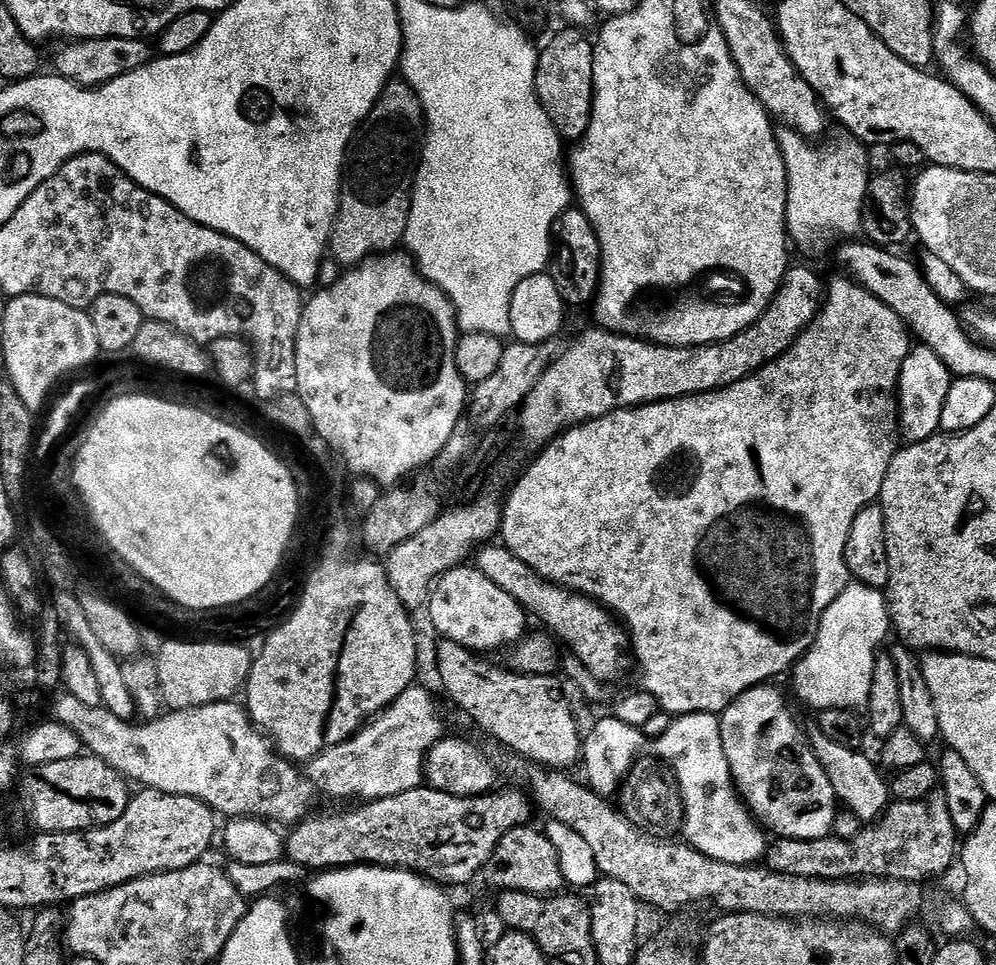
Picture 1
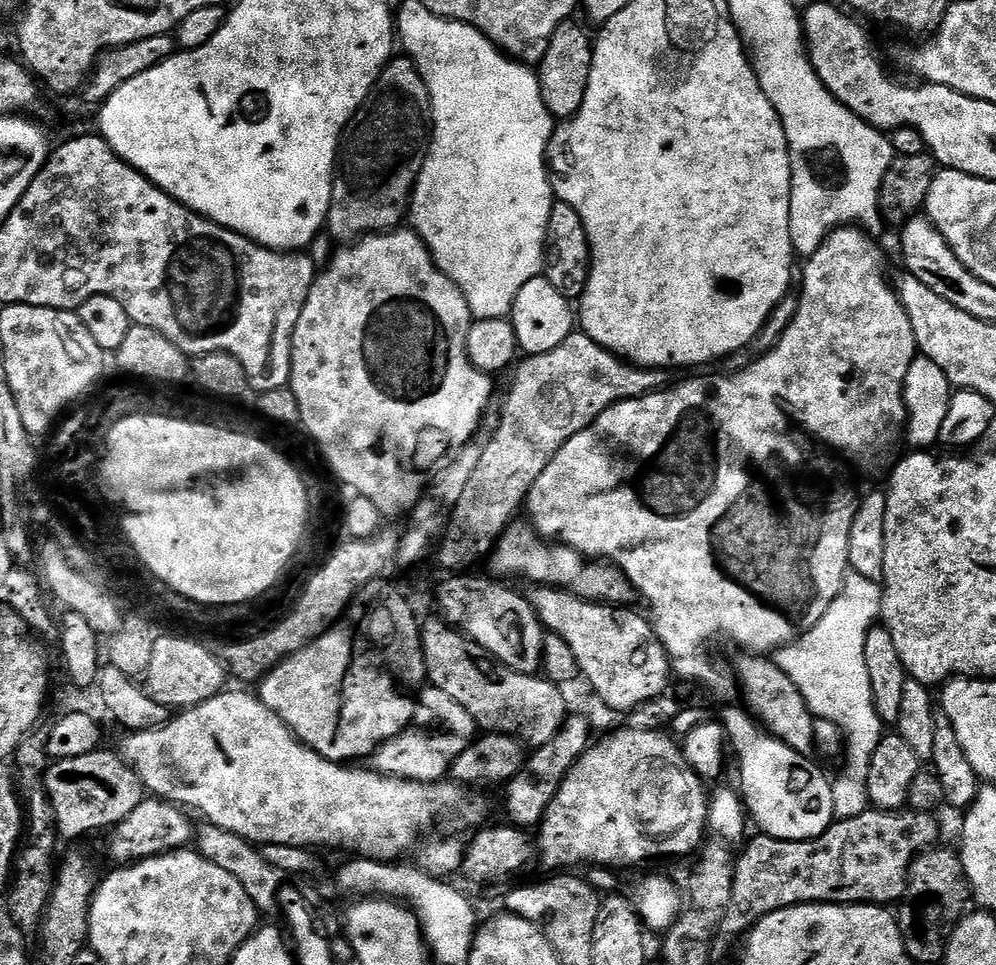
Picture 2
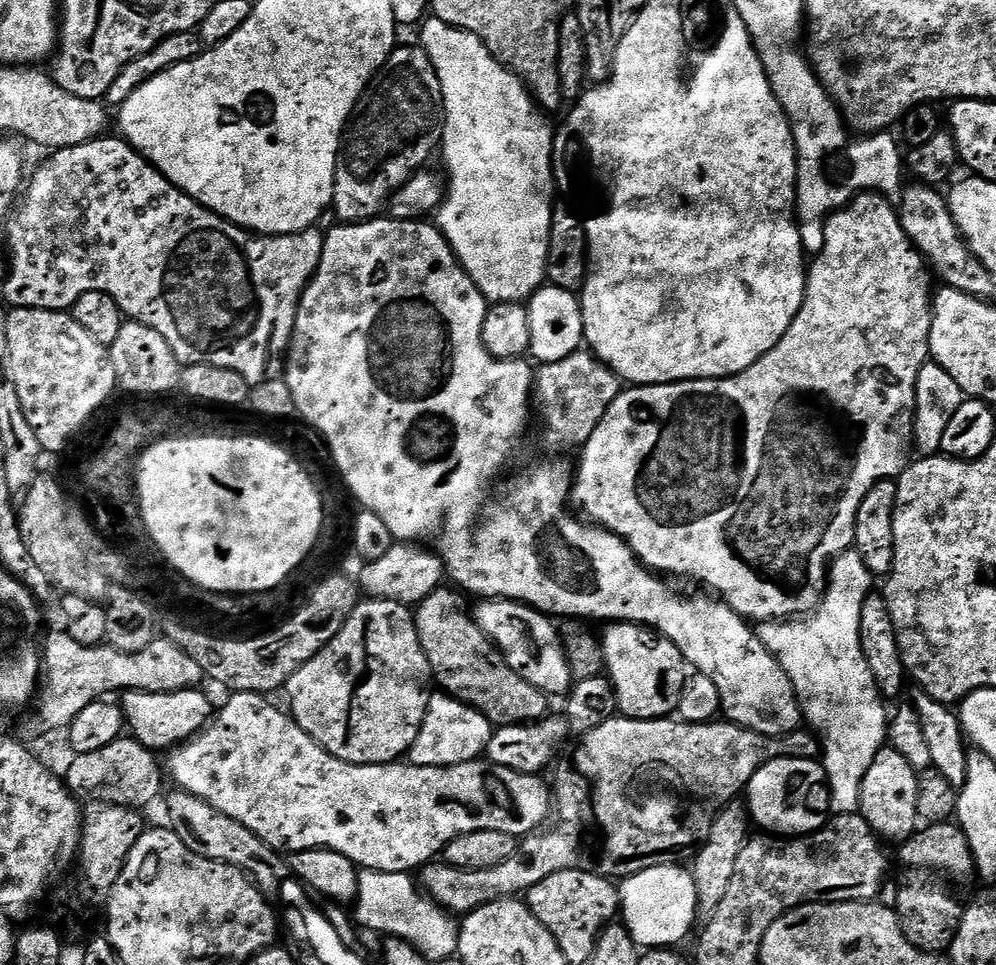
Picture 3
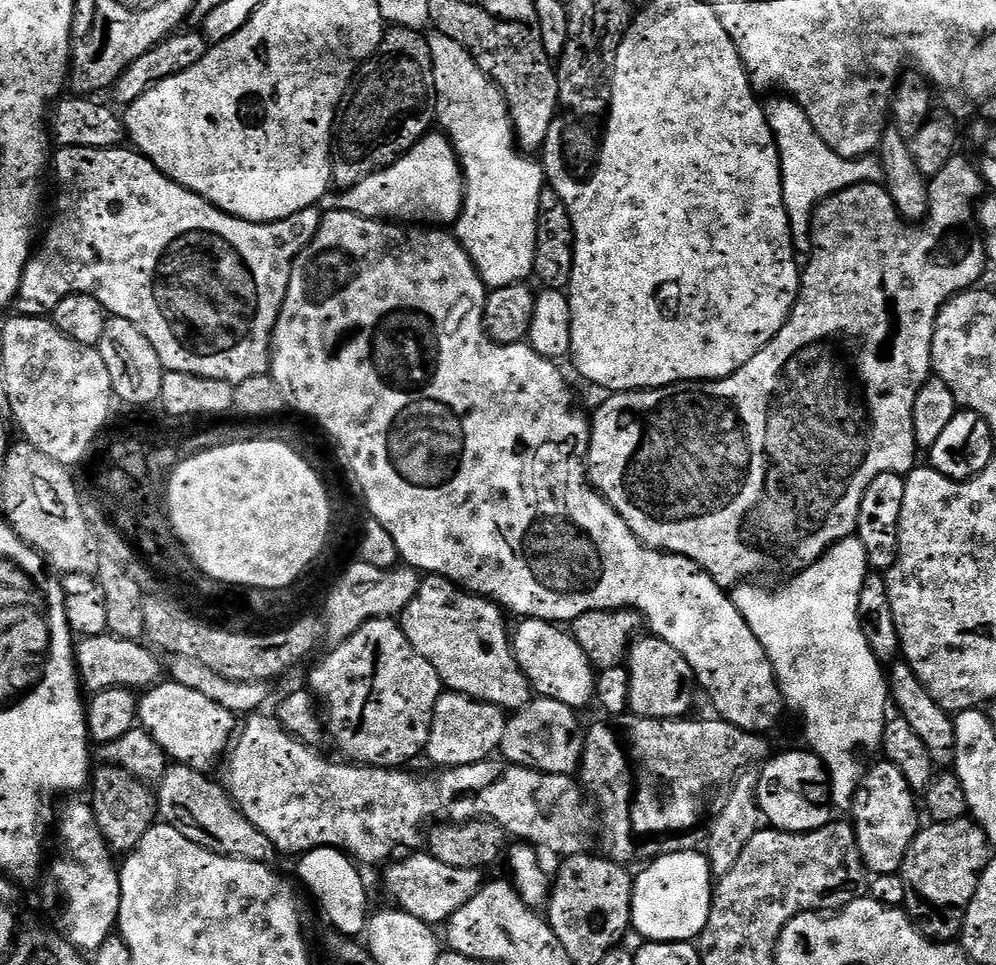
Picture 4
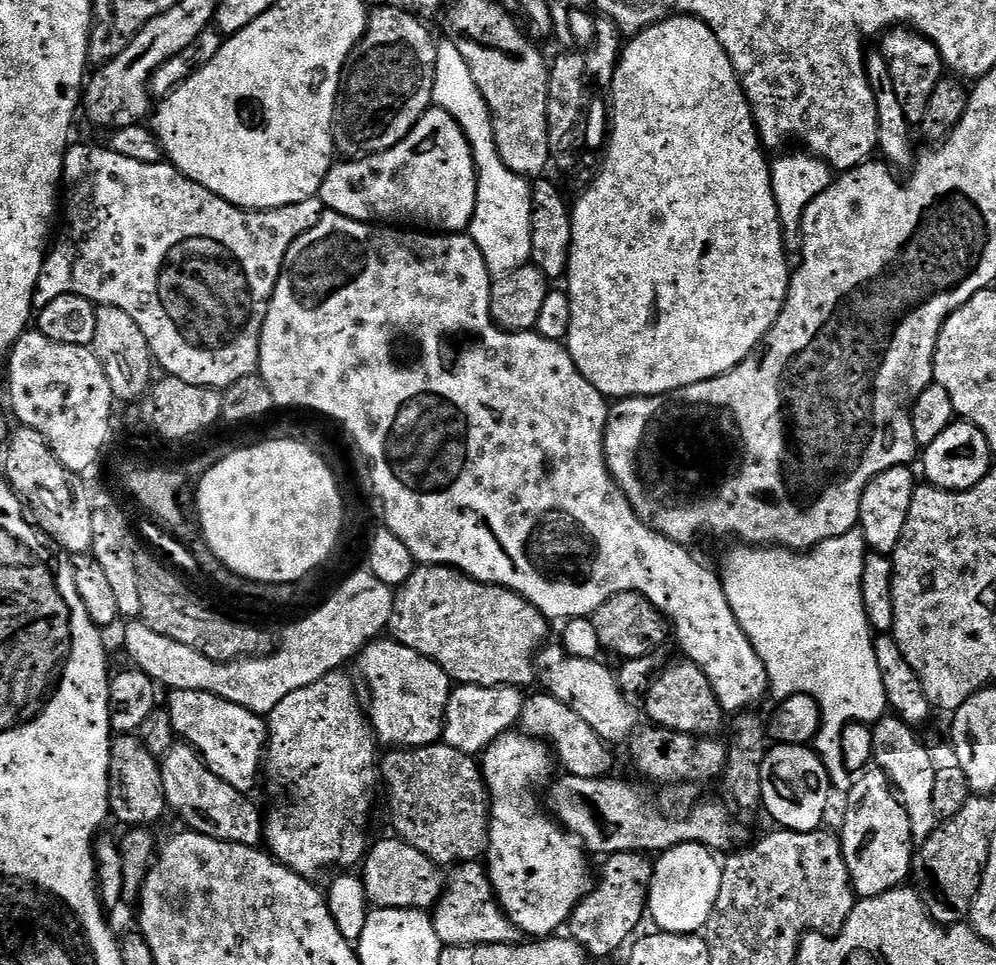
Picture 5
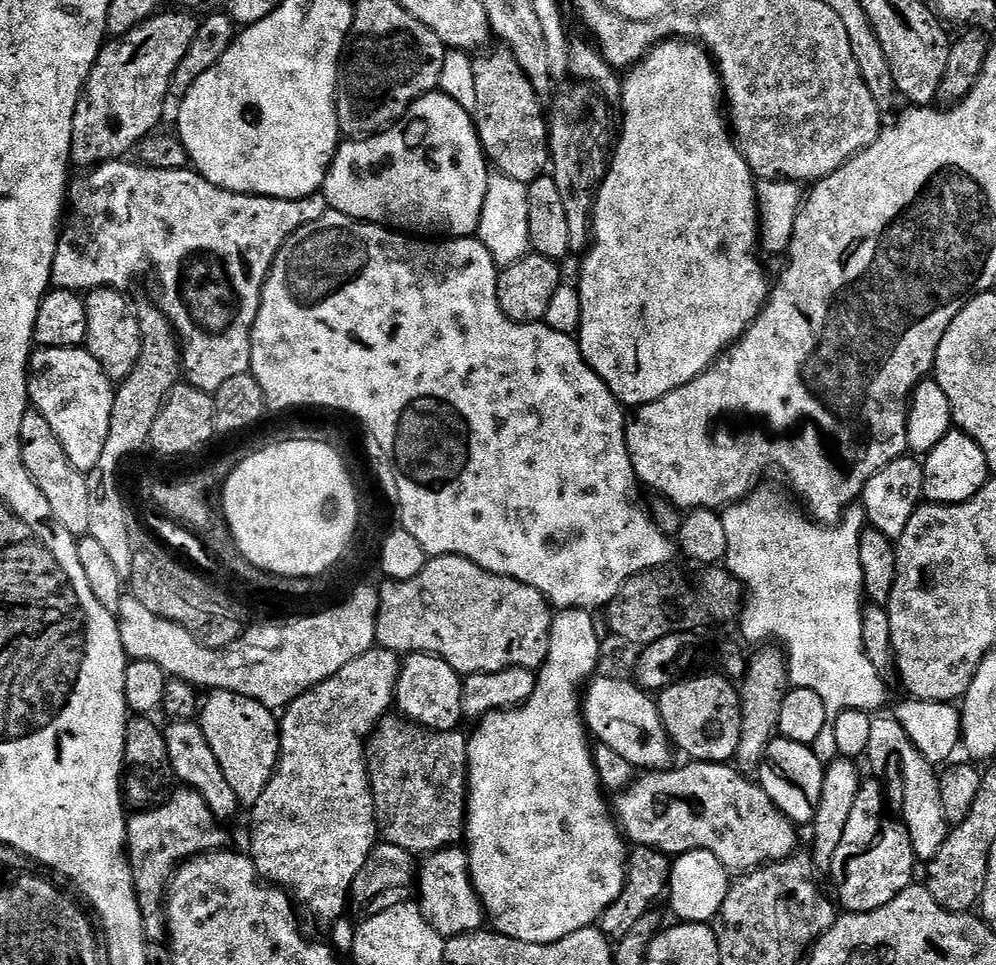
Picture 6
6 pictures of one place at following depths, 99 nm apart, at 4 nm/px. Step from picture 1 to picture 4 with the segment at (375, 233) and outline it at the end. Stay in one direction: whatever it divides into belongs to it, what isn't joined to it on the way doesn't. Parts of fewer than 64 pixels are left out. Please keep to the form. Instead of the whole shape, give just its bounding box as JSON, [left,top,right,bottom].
[332,27,436,189]

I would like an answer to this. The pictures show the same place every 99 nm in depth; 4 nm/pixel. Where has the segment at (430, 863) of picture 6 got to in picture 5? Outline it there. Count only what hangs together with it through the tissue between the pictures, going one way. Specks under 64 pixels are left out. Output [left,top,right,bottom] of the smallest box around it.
[431,862,522,948]

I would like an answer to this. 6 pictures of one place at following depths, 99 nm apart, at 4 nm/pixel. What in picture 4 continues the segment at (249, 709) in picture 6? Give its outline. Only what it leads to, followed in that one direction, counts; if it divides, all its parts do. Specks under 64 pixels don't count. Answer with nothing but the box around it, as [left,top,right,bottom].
[138,678,238,769]

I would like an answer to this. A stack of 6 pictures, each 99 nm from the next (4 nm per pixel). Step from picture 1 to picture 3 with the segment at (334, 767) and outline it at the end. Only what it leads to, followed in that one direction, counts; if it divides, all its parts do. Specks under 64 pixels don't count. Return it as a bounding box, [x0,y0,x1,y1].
[407,690,494,768]

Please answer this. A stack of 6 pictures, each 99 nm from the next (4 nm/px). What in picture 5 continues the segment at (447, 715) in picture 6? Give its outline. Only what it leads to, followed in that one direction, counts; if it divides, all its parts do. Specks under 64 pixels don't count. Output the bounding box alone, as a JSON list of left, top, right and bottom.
[359,638,454,748]

